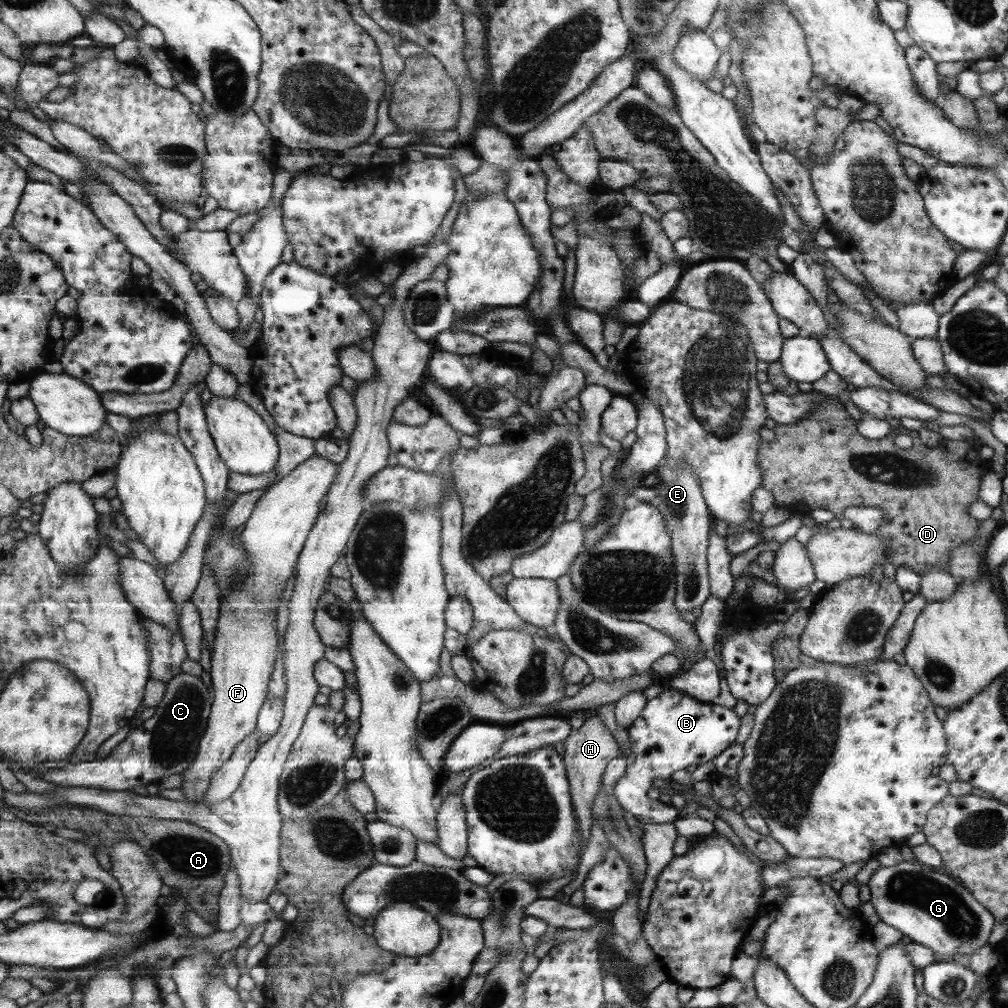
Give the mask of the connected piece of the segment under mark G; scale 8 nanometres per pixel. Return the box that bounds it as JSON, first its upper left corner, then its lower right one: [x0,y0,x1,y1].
[868,861,995,960]

